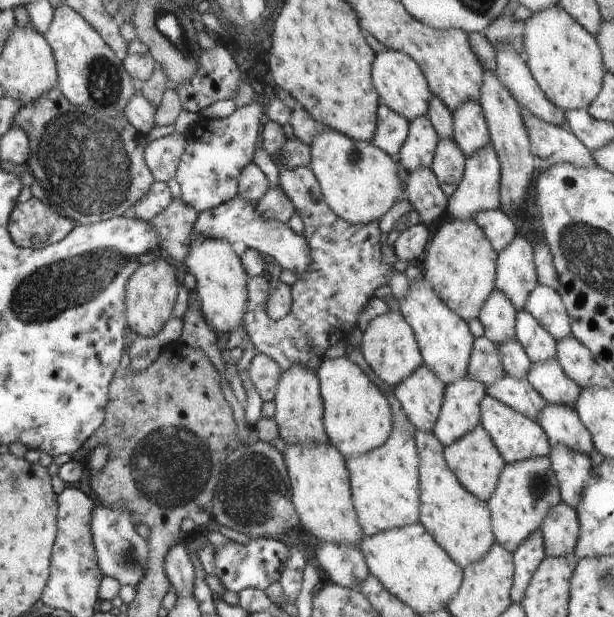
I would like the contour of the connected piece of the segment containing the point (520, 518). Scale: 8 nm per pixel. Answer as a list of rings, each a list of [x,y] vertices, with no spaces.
[[[529,458],[513,464],[505,464],[493,496],[486,502],[490,510],[492,531],[495,540],[510,553],[519,548],[523,540],[537,532],[545,515],[553,506],[561,503],[559,483],[547,458]]]

